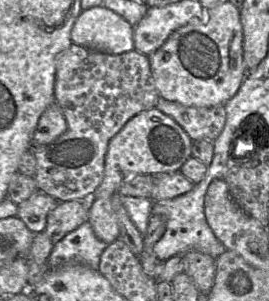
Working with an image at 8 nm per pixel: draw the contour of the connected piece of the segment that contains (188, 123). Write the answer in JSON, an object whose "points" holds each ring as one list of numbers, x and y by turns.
{"points":[[160,98,155,108,174,119,192,140,213,142,226,122,224,105,193,107]]}

